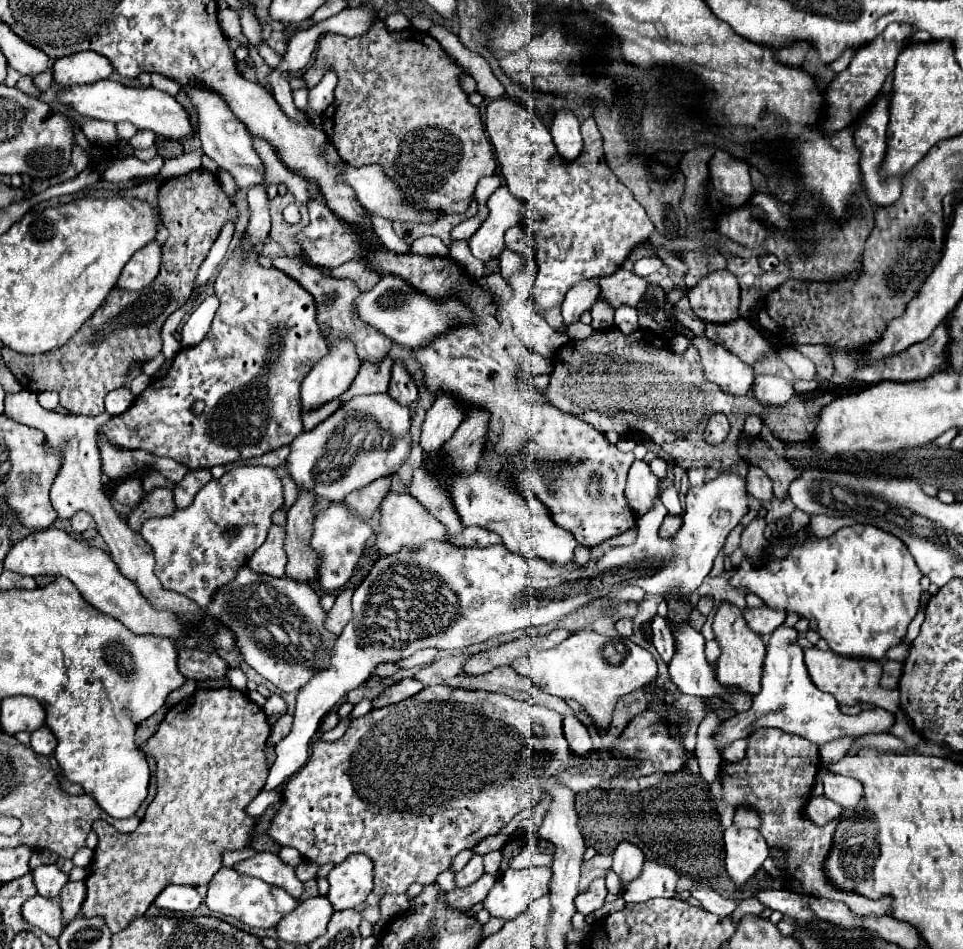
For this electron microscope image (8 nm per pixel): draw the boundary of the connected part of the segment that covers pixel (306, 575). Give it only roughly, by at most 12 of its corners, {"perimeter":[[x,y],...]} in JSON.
{"perimeter":[[309,489],[287,511],[287,577],[313,583]]}

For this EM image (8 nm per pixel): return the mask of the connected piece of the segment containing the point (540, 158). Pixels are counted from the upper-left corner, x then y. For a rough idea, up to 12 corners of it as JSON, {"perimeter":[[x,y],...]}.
{"perimeter":[[489,101],[485,133],[559,307],[655,231],[593,115],[563,161],[541,117]]}

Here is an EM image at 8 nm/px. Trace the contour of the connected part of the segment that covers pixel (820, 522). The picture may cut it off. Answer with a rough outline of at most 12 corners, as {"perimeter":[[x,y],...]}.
{"perimeter":[[813,515],[811,533],[829,537],[845,525],[853,525],[851,517]]}

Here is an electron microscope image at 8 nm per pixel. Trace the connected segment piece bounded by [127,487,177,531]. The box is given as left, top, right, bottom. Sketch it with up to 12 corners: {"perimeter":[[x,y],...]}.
{"perimeter":[[155,487],[129,513],[139,531],[141,521],[175,513],[173,491]]}

